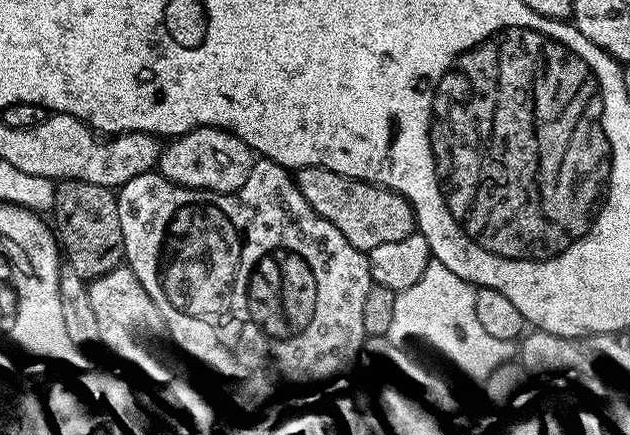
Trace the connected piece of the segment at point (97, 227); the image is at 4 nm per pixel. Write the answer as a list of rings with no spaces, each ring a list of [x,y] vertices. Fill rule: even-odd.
[[[73,179],[57,182],[50,215],[54,220],[54,230],[63,258],[67,266],[78,273],[78,277],[91,281],[110,273],[125,262],[122,225],[118,221],[118,201],[113,188]]]

